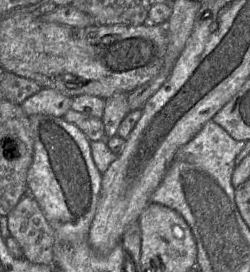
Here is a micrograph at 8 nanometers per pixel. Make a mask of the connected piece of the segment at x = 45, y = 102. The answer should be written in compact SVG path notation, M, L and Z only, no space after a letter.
M42 87L37 93L23 101L20 106L28 117L35 114L62 117L71 109L72 98L51 88Z

